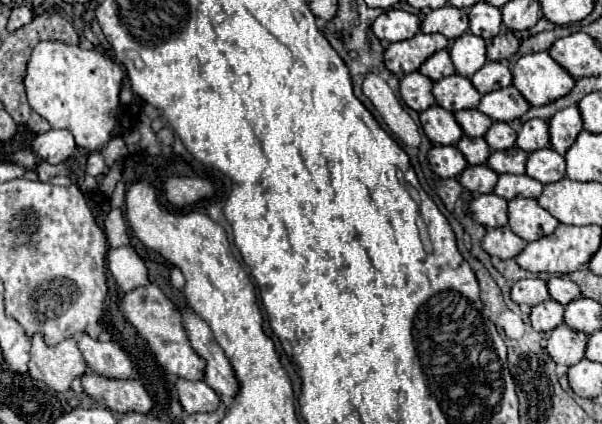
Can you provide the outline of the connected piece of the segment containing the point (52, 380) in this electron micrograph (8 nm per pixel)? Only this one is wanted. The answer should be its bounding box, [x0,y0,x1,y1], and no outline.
[29,334,87,392]

